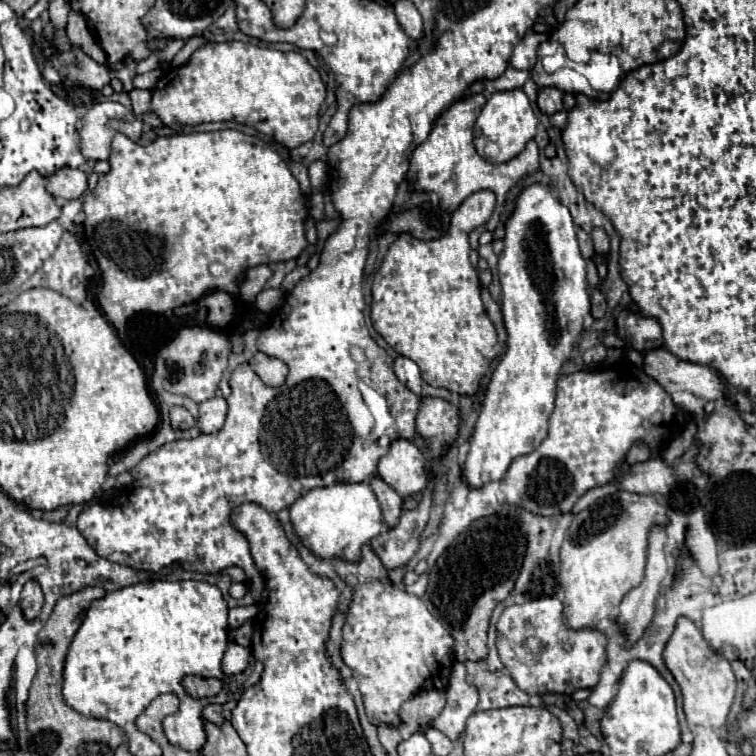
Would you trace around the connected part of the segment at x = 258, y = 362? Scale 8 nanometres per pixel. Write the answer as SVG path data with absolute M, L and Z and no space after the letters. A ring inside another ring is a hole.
M255 352L249 360L249 366L255 370L255 374L259 374L259 378L267 386L281 386L287 378L287 366L281 360L267 356L263 352Z

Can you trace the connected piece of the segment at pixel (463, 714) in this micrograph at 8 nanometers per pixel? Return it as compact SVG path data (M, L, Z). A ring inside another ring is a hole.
M457 662L451 674L451 684L447 688L447 704L443 712L431 722L433 728L447 734L451 740L457 740L465 730L465 720L475 712L479 702L479 692L467 682L465 664Z

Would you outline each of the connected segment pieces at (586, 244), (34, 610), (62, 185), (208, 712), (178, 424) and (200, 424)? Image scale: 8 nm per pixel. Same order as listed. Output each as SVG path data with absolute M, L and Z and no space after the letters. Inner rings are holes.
M577 226L577 240L579 240L579 248L581 248L581 254L585 260L589 260L593 256L593 242L589 238L587 232L583 232L579 226Z
M29 580L29 582L23 586L19 604L21 604L21 608L23 608L25 618L35 620L35 618L39 616L41 606L43 606L43 592L41 592L41 586L39 586L35 580Z
M69 166L57 170L53 176L47 178L47 192L55 198L73 200L83 196L85 190L87 190L87 174Z
M215 704L207 706L207 708L205 708L205 720L221 726L221 724L225 722L225 718L223 718L223 708L221 708L221 706L215 706Z
M173 406L171 408L171 426L173 426L173 430L193 428L195 426L195 418L183 406Z
M221 396L209 398L199 404L199 418L197 418L197 428L203 434L213 434L221 430L223 422L227 416L227 402Z

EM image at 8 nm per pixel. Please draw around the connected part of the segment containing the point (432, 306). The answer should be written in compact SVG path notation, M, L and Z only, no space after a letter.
M481 190L471 194L455 212L451 228L443 238L437 240L415 240L409 234L401 234L387 250L385 260L373 280L373 302L371 320L375 330L395 348L401 356L411 358L423 374L423 380L437 388L447 388L457 394L475 394L481 378L491 368L491 362L499 356L501 344L497 342L497 332L485 314L481 302L479 276L469 262L469 232L491 216L495 208L495 194Z

